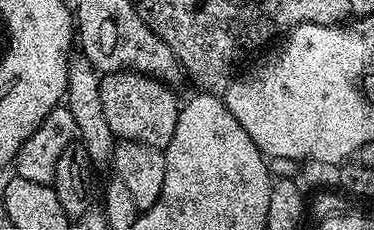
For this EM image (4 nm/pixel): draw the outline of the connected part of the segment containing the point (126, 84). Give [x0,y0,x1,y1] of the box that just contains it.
[100,72,181,150]

